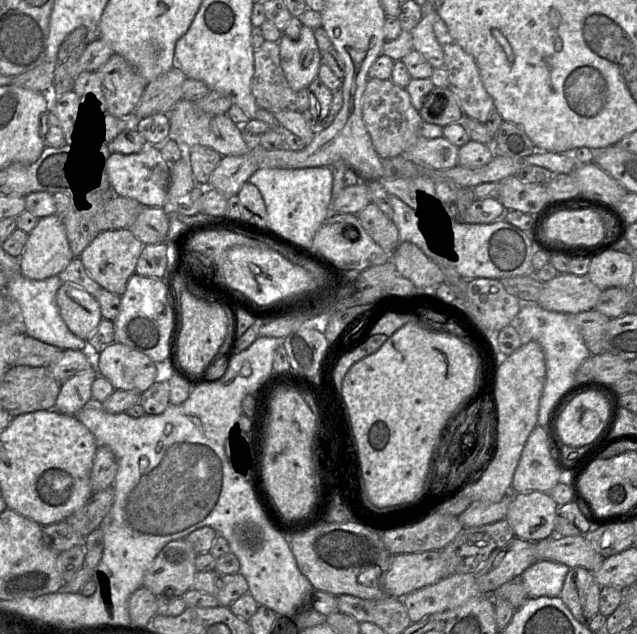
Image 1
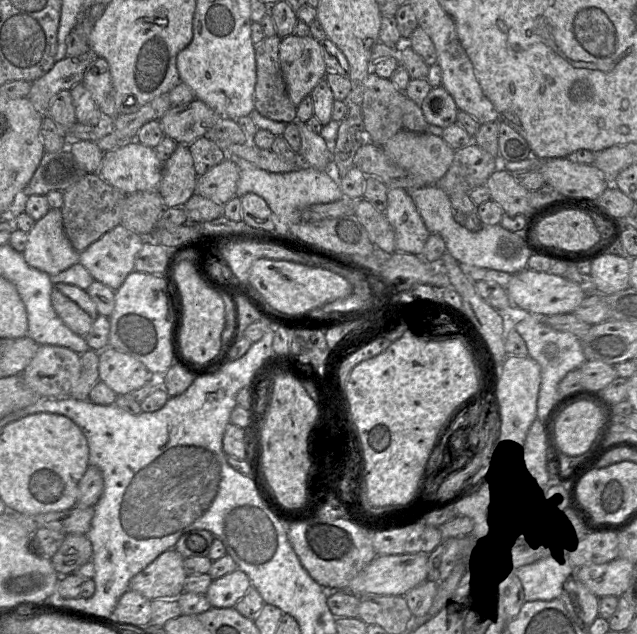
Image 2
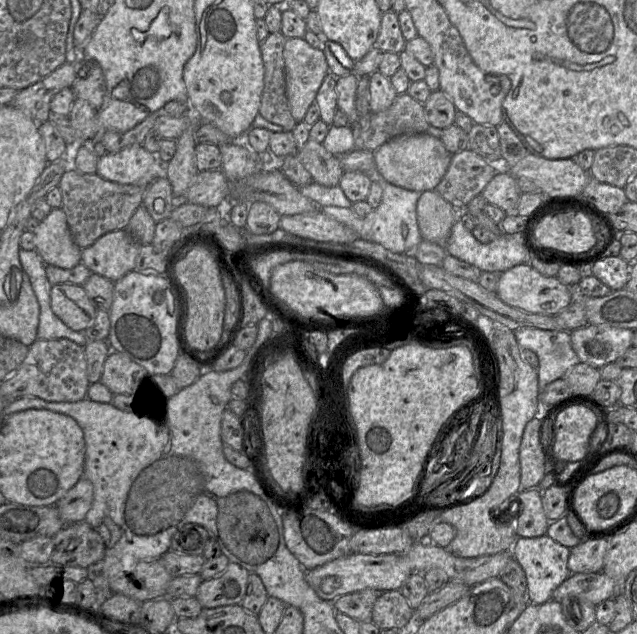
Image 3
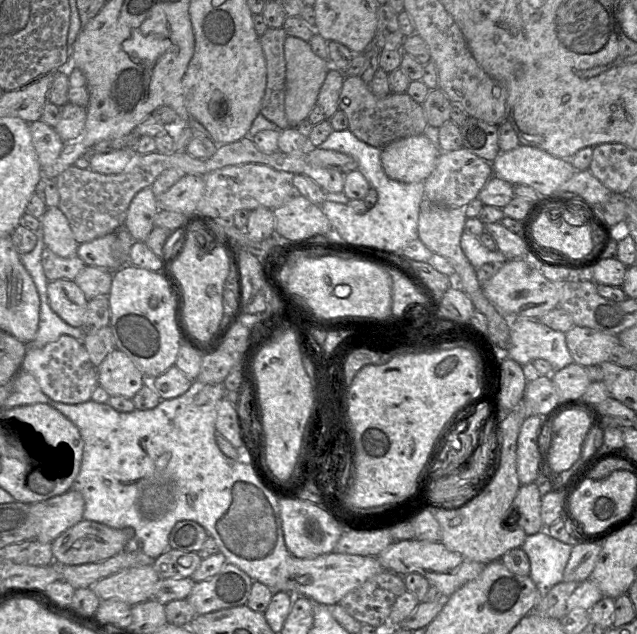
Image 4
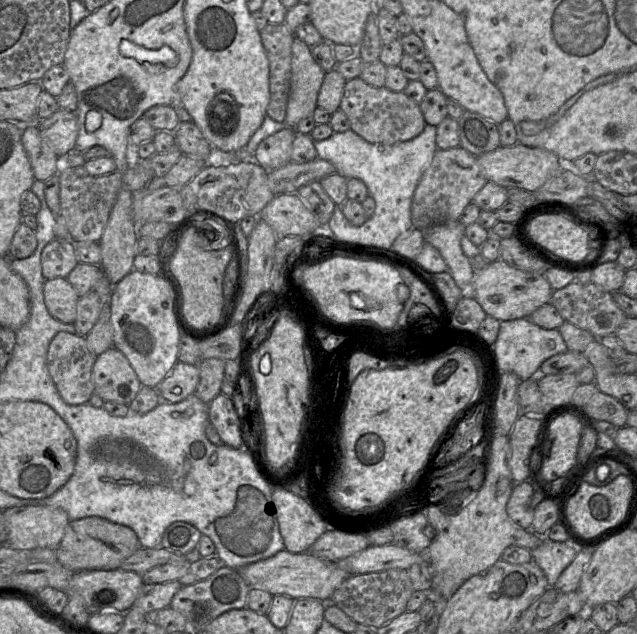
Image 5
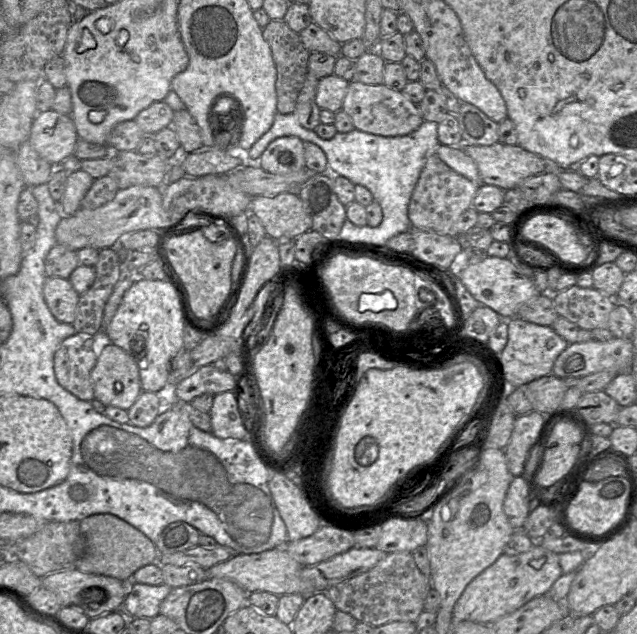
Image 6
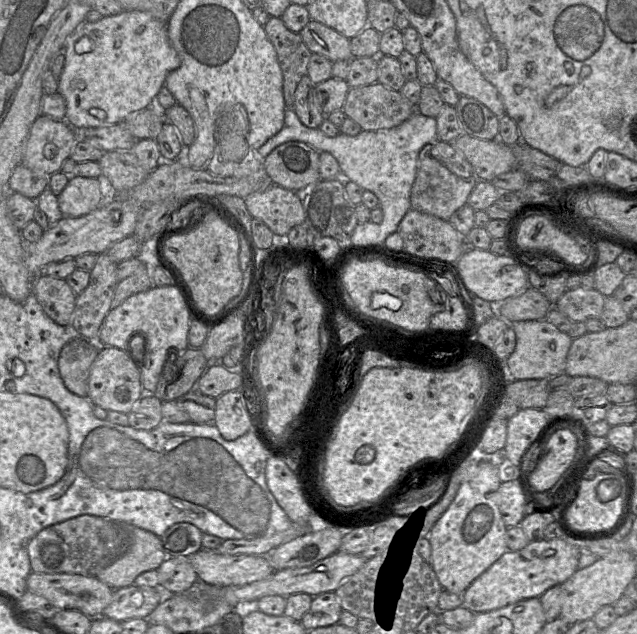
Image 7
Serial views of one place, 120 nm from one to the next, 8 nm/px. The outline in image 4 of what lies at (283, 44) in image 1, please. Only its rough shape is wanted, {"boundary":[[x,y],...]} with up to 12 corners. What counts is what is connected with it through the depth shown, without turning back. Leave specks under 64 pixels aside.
{"boundary":[[286,36],[285,113],[308,119],[331,65],[309,41]]}

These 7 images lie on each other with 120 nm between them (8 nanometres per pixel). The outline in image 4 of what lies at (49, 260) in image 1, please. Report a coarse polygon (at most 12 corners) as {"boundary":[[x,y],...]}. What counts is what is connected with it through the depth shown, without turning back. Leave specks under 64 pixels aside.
{"boundary":[[58,207],[39,220],[45,248],[64,258],[79,243]]}

